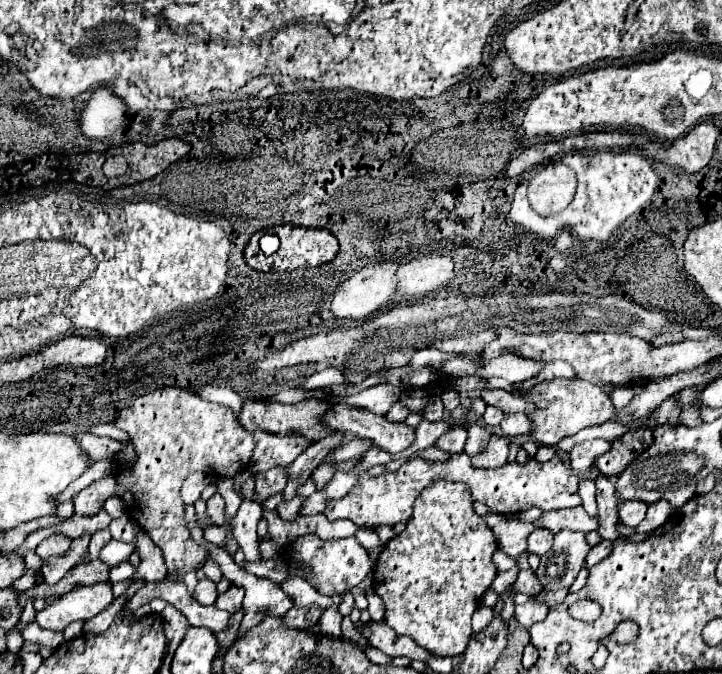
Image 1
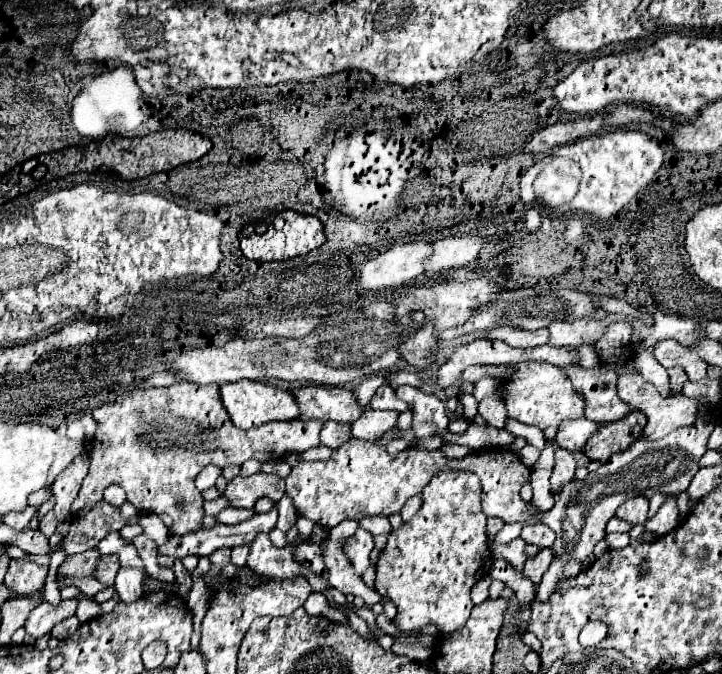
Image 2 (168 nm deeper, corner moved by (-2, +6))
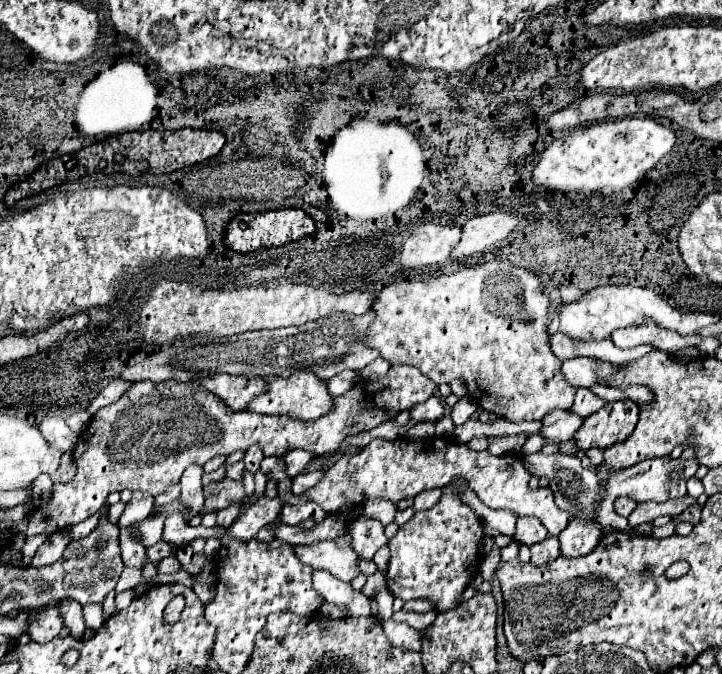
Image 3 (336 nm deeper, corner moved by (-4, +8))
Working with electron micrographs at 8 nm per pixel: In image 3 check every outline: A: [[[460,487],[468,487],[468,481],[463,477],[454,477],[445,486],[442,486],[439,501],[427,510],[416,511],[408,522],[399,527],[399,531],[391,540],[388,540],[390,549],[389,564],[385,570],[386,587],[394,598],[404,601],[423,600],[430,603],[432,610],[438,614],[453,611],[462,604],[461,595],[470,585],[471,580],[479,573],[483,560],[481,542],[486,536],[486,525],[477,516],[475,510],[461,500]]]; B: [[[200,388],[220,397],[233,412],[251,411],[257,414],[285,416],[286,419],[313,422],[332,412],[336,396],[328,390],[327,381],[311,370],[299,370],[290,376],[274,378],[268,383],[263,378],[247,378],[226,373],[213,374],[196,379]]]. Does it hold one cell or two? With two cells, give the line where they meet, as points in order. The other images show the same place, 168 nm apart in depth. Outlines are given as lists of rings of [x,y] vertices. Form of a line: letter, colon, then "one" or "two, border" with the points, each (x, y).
A: one
B: two, border (268, 383), (267, 389), (247, 406), (248, 410)

